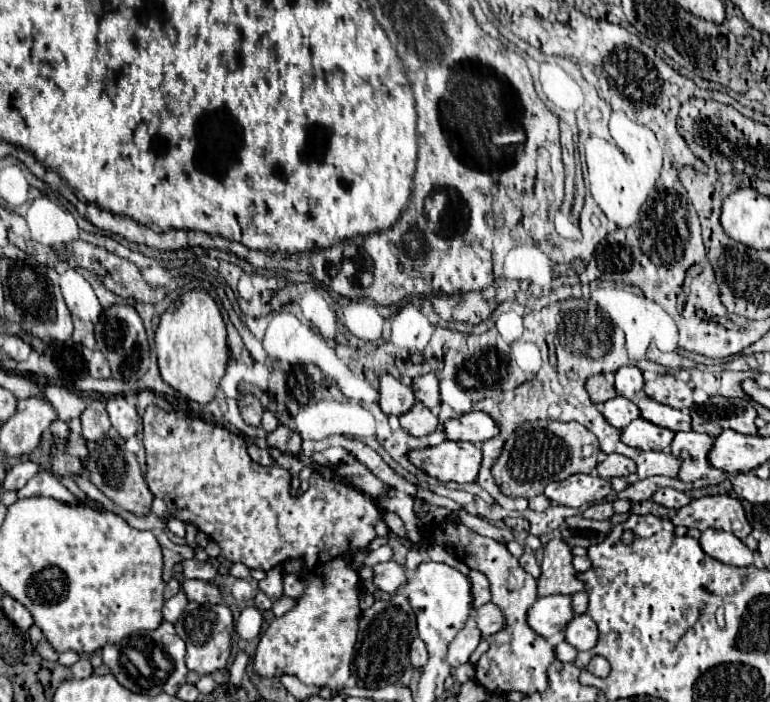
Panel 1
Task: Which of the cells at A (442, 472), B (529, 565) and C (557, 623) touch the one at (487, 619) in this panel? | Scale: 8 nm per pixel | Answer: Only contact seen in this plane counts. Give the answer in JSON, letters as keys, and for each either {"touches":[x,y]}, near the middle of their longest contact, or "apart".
{"A":"apart","B":"apart","C":"apart"}

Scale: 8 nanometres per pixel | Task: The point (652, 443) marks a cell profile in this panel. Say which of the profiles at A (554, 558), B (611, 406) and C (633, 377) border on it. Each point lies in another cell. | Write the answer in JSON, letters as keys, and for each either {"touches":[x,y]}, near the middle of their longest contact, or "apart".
{"A":"apart","B":{"touches":[629,422]},"C":"apart"}

